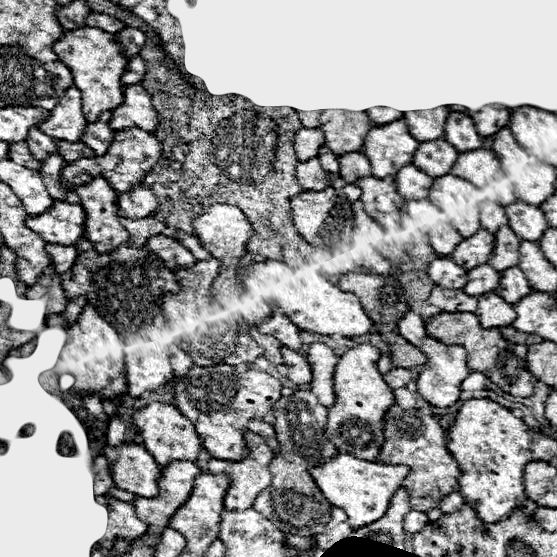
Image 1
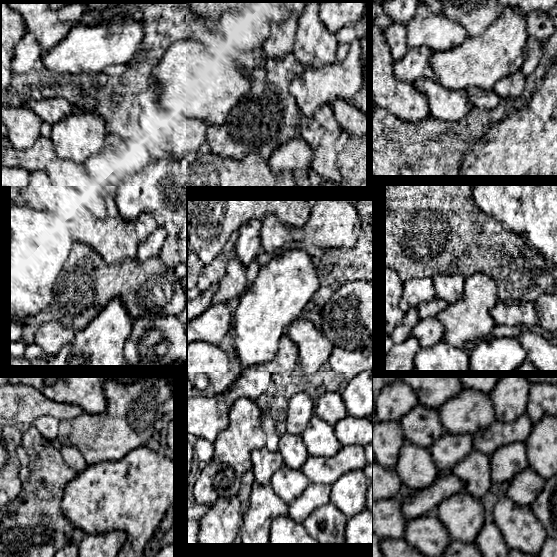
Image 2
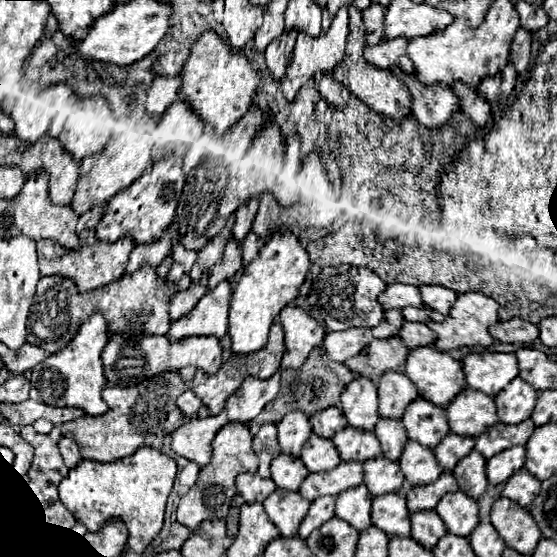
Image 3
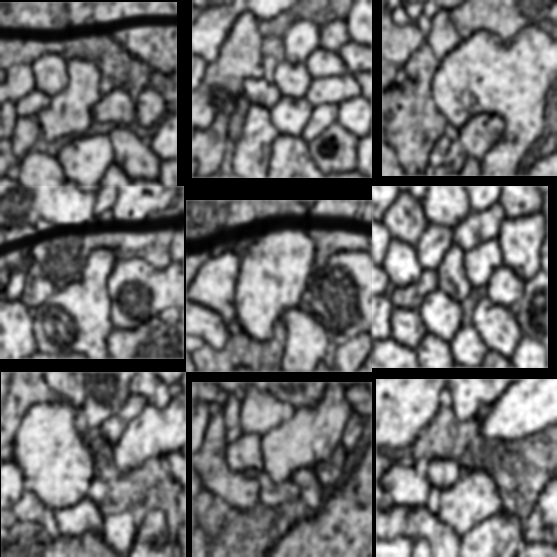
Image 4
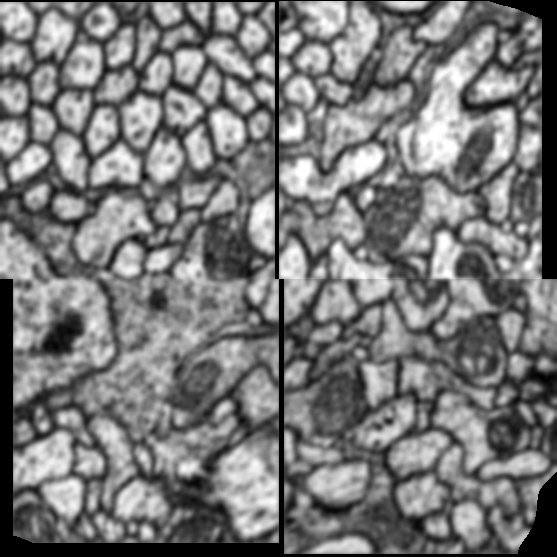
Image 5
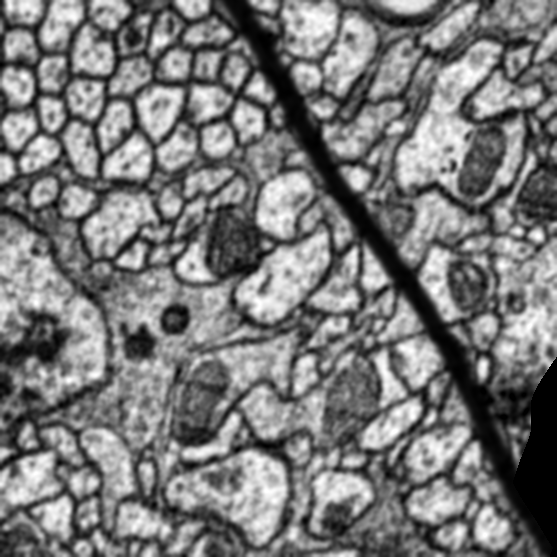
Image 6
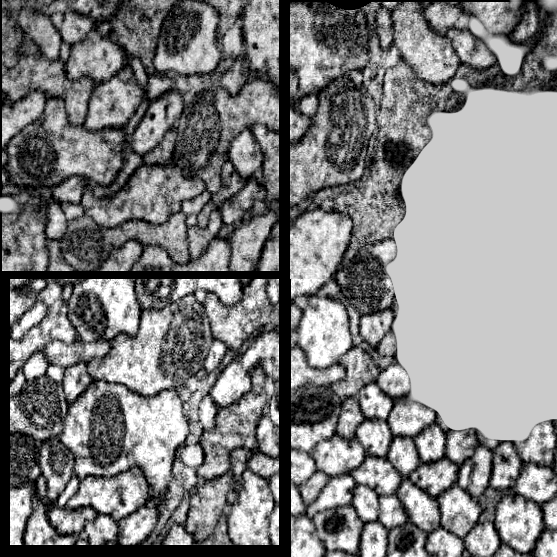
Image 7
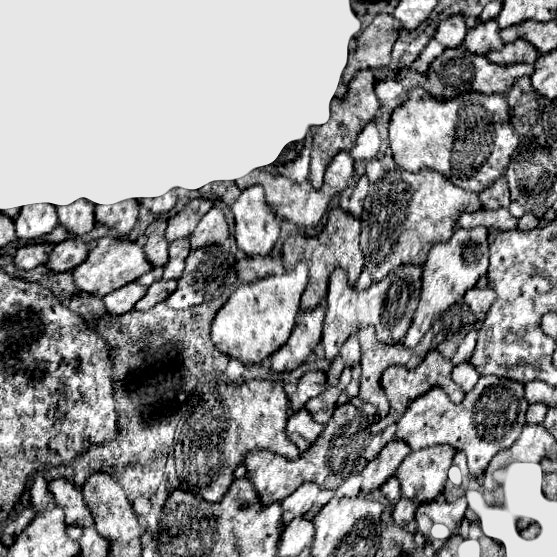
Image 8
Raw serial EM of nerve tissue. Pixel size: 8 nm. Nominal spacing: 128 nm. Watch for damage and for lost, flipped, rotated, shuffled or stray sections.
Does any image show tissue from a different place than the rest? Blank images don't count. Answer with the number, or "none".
none

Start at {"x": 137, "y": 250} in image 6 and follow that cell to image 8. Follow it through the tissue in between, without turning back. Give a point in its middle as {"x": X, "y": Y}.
{"x": 120, "y": 301}

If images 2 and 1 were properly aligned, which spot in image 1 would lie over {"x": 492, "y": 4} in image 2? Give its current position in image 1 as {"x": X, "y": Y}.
{"x": 30, "y": 54}

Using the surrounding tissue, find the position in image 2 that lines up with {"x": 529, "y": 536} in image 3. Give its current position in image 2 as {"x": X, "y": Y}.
{"x": 533, "y": 535}

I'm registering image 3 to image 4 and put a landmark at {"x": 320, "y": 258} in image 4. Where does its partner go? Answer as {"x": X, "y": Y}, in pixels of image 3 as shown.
{"x": 320, "y": 262}

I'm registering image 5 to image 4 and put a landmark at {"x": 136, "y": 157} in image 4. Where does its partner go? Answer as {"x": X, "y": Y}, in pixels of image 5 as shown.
{"x": 68, "y": 152}

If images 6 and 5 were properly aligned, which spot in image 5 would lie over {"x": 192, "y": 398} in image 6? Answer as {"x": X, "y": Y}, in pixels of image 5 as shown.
{"x": 187, "y": 397}

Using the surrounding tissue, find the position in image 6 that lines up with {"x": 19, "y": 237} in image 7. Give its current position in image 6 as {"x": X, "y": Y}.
{"x": 503, "y": 385}

